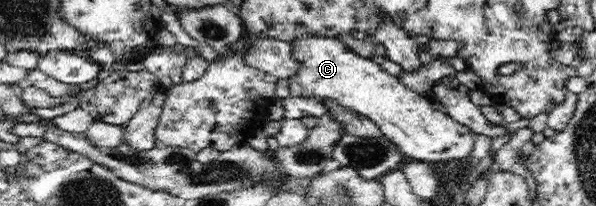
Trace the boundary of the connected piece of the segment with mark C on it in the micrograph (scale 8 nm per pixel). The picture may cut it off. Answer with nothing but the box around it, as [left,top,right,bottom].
[288,34,474,165]

